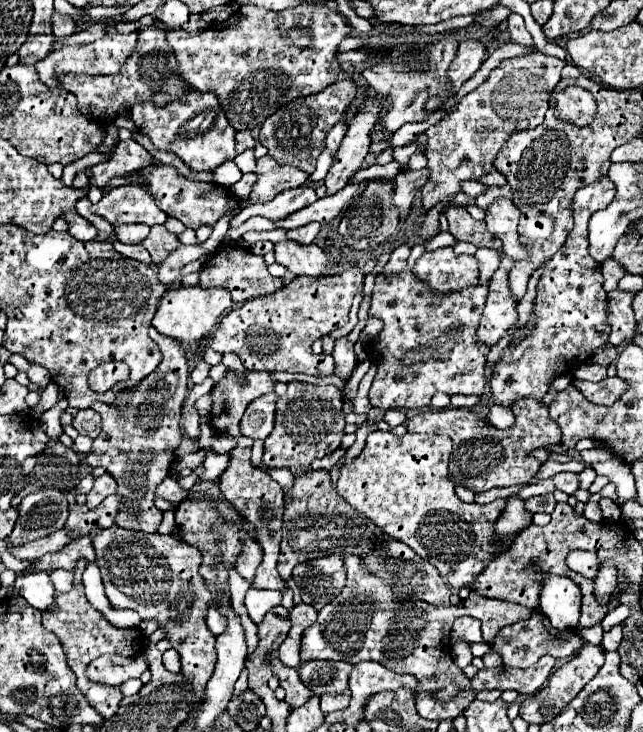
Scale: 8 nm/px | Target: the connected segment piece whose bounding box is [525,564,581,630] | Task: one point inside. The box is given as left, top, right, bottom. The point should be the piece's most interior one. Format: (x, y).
(560, 597)

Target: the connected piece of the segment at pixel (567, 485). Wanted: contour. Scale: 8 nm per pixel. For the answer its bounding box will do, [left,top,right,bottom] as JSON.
[553,472,579,494]

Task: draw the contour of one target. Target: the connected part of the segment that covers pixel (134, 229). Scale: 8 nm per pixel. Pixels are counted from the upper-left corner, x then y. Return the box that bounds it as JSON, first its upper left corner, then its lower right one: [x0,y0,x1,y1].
[115,224,149,244]

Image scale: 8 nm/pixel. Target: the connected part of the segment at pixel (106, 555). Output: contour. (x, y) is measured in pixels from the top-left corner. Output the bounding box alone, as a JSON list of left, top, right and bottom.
[93,526,215,702]

